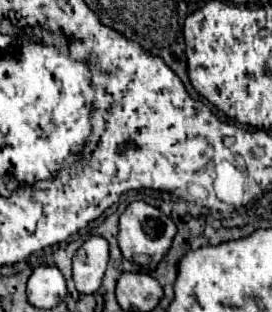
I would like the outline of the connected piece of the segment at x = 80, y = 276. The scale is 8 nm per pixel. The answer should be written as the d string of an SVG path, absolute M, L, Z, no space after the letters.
M103 237L87 239L73 257L73 281L79 293L91 295L101 287L109 261L109 245Z

